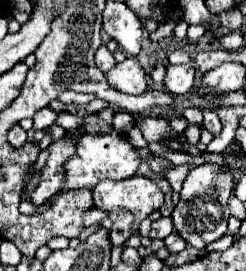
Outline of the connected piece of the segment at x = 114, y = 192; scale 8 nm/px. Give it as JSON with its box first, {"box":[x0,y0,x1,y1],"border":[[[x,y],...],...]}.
{"box":[93,175,163,245],"border":[[[135,175],[131,179],[123,179],[123,181],[101,181],[97,183],[97,187],[93,187],[93,199],[95,199],[95,207],[101,211],[109,213],[109,219],[113,221],[113,235],[111,235],[111,243],[121,245],[125,243],[131,233],[135,233],[139,229],[139,223],[149,217],[153,211],[159,211],[163,205],[163,193],[157,187],[155,181],[145,179],[141,175]]]}

